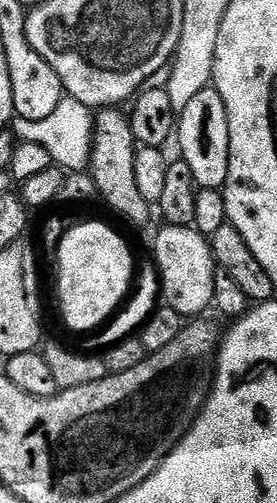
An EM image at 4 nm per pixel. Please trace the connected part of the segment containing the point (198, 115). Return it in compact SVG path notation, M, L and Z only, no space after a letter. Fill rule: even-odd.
M214 89L203 90L182 104L177 119L177 139L182 162L189 165L196 184L200 188L222 188L227 181L227 158L229 157L229 121L223 98Z

